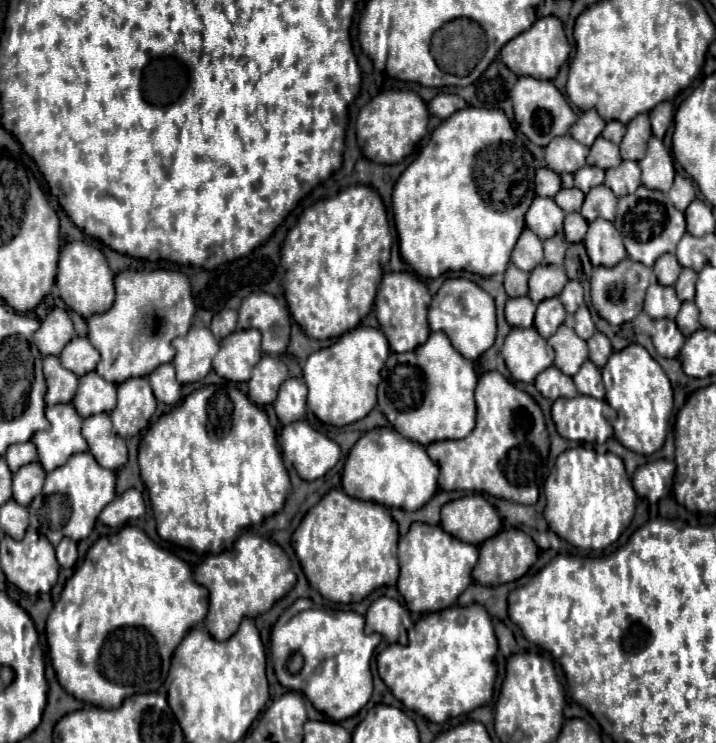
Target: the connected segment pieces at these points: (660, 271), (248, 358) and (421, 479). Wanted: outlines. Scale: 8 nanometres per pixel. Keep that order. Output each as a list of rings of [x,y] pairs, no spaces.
[[[664,254],[654,264],[654,274],[662,286],[672,286],[678,280],[680,272],[682,272],[682,266],[678,264],[674,254]]]
[[[236,330],[220,342],[220,350],[212,362],[218,376],[230,382],[248,382],[252,368],[262,358],[260,330]]]
[[[374,428],[366,432],[350,450],[348,460],[344,464],[344,472],[342,472],[342,490],[352,498],[372,500],[386,508],[416,510],[416,508],[422,508],[436,494],[438,490],[436,478],[438,478],[438,466],[428,458],[426,448],[422,444],[416,444],[400,436],[400,432],[396,432],[394,428]]]

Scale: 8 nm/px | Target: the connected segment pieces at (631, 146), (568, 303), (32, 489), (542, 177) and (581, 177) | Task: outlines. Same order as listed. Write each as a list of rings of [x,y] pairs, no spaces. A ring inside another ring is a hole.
[[[638,114],[628,124],[626,136],[620,142],[620,156],[624,160],[634,160],[634,162],[642,160],[644,152],[646,152],[646,142],[648,142],[650,136],[652,136],[652,130],[650,130],[648,114]]]
[[[568,280],[568,284],[564,286],[562,294],[558,296],[566,308],[568,314],[574,314],[576,308],[582,304],[582,286],[578,280]]]
[[[32,462],[32,464],[22,466],[12,478],[14,500],[22,506],[28,506],[42,492],[44,478],[46,478],[46,472],[40,462]]]
[[[550,168],[536,170],[536,194],[538,196],[556,196],[560,188],[562,188],[562,182],[556,172],[552,172]]]
[[[584,166],[580,168],[580,172],[574,174],[574,186],[580,188],[584,194],[594,188],[600,186],[604,182],[604,170],[596,168],[596,166]]]

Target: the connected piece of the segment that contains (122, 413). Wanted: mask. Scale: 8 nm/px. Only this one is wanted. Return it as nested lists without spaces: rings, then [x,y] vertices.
[[[132,378],[118,384],[118,404],[112,410],[114,432],[122,438],[142,432],[156,410],[156,398],[148,378]]]

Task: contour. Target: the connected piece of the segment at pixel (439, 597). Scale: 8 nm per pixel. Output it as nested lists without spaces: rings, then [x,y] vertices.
[[[412,524],[408,534],[400,538],[398,544],[400,578],[398,592],[410,612],[438,612],[456,604],[458,596],[472,582],[472,568],[478,560],[478,548],[474,544],[464,544],[454,536],[448,536],[440,526]]]

